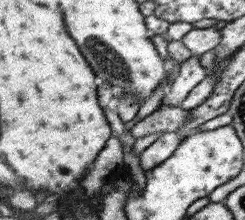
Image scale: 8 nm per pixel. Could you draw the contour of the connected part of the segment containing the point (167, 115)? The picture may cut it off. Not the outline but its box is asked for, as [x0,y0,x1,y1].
[129,107,189,138]

